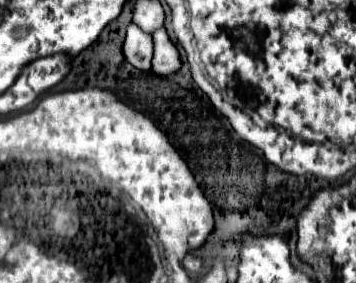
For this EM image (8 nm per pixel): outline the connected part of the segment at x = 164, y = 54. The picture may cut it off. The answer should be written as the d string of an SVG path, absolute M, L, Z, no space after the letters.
M164 28L156 30L152 34L154 38L154 58L152 58L152 72L158 76L170 76L182 68L180 52L178 48L170 42L168 34Z

